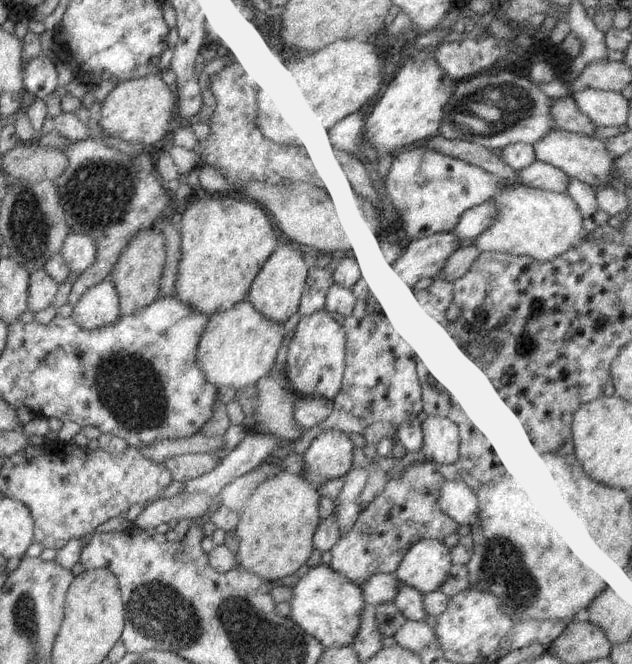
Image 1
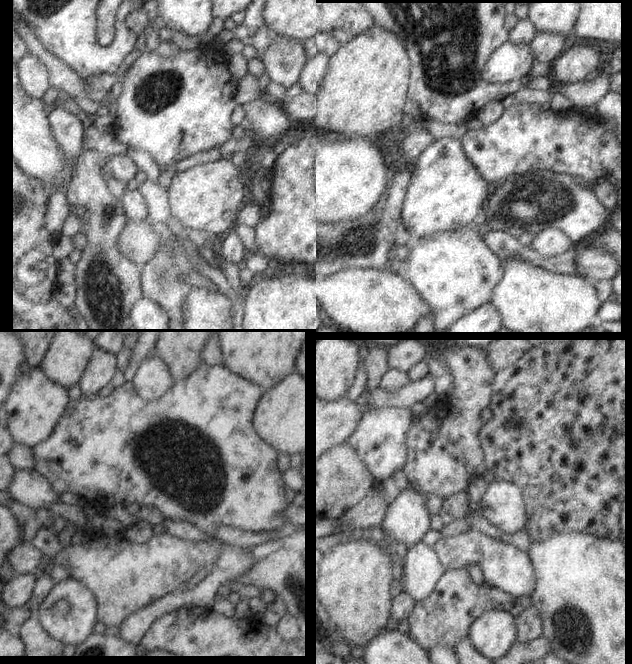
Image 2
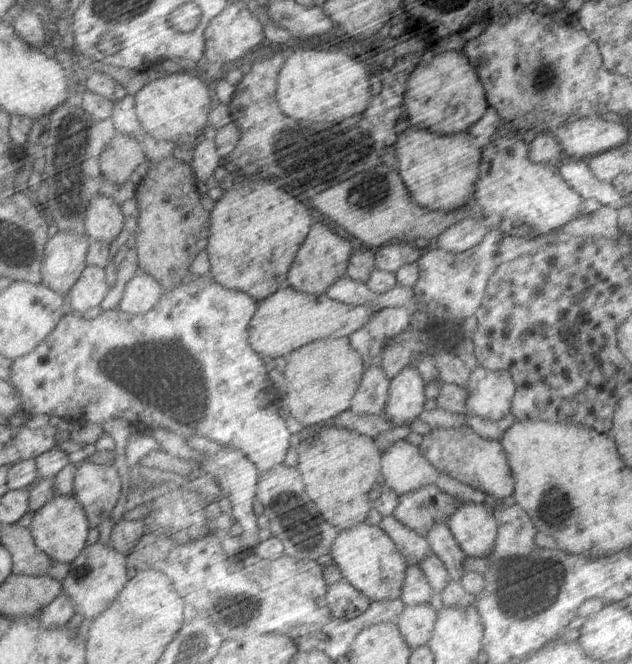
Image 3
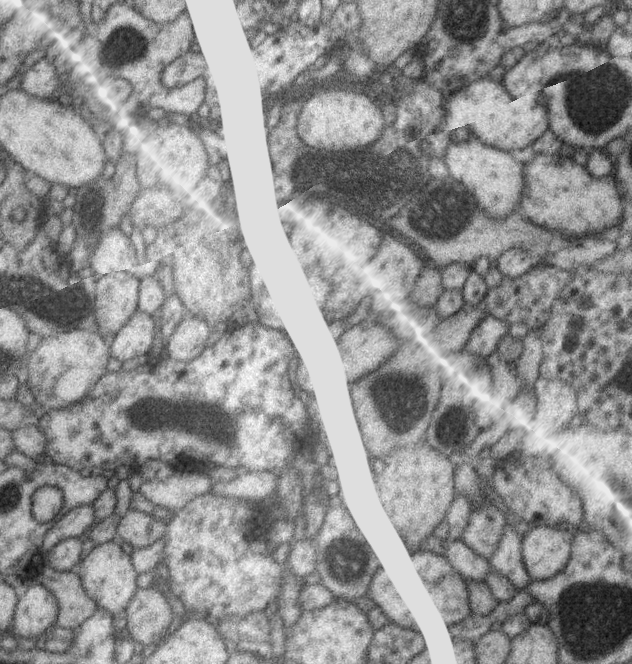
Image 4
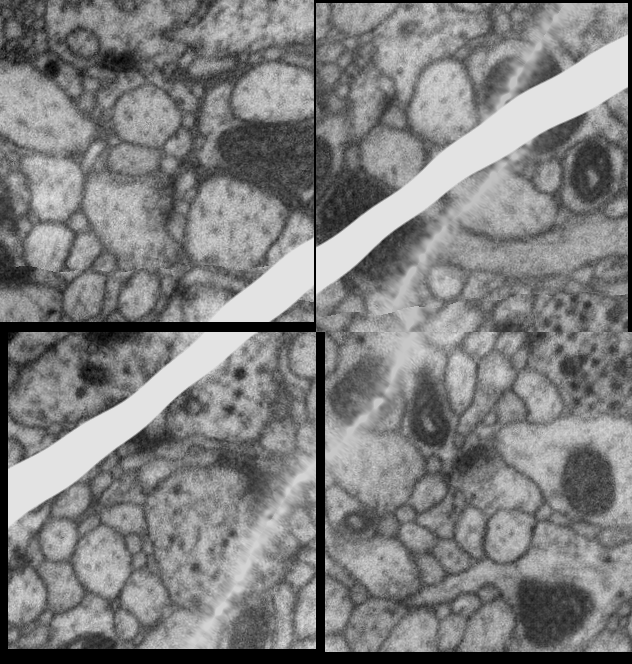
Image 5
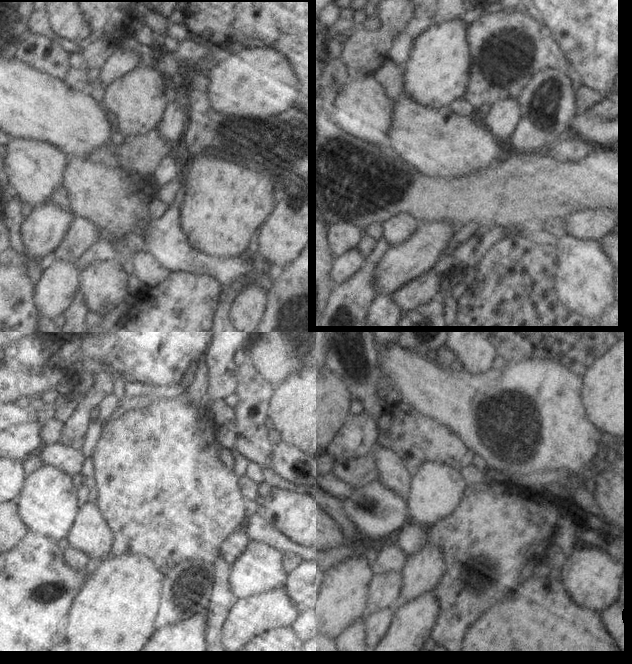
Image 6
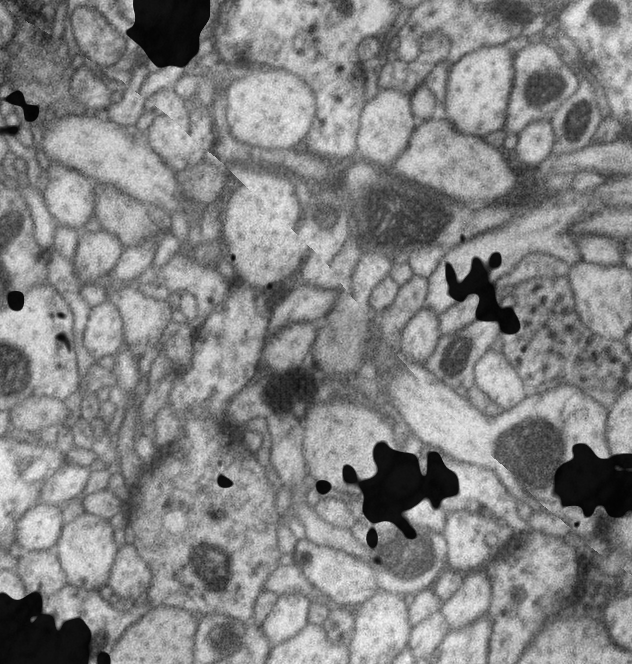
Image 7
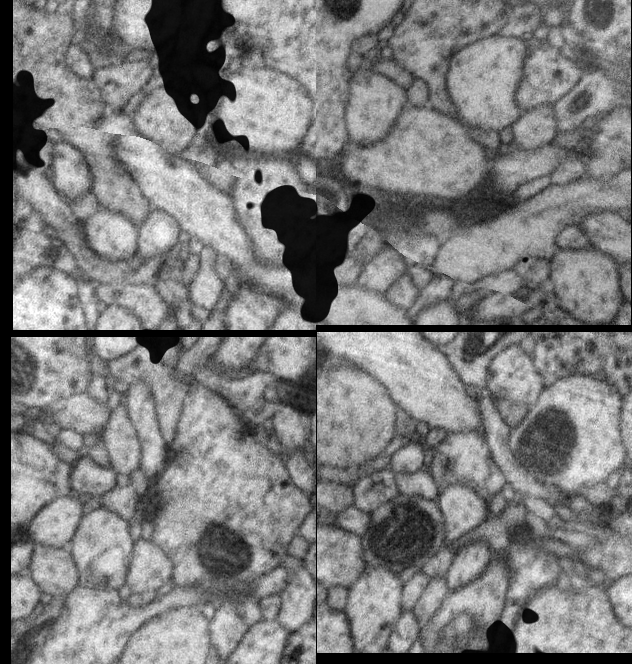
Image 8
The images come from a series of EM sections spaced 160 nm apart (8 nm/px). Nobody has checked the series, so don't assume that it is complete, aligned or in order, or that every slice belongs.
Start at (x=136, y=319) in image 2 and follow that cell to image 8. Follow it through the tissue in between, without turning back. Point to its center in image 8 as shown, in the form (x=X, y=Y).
(x=72, y=176)

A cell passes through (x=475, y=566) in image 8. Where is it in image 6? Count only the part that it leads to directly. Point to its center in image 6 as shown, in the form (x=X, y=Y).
(x=422, y=571)

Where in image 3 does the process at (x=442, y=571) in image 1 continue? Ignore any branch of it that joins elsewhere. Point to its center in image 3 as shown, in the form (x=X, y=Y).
(x=473, y=526)

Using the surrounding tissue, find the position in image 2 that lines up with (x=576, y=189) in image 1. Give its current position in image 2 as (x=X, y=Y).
(x=600, y=278)

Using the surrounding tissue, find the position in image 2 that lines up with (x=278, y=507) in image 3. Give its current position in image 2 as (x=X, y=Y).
(x=286, y=587)

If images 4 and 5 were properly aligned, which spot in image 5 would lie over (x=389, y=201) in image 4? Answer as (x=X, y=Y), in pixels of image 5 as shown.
(x=304, y=187)

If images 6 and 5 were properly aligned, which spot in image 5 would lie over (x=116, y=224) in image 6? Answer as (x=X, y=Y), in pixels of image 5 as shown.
(x=123, y=230)

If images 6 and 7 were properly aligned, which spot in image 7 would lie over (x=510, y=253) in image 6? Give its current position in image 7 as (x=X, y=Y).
(x=545, y=285)

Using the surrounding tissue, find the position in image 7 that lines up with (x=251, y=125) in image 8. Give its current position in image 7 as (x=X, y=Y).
(x=242, y=123)

